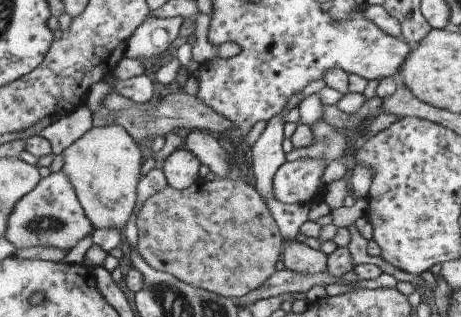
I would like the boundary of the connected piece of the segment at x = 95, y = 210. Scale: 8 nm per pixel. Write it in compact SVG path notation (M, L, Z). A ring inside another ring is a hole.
M126 125L93 127L63 153L63 172L70 178L78 199L96 228L124 229L136 206L136 188L142 177L144 152Z

